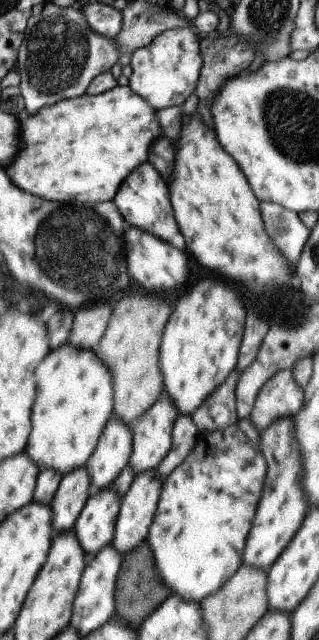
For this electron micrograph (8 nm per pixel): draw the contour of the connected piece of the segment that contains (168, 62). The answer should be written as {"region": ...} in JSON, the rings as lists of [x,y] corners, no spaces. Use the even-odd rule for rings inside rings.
{"region":[[[193,27],[175,28],[155,38],[149,45],[139,48],[131,58],[132,75],[129,85],[143,96],[155,109],[180,107],[196,91],[202,77],[203,57],[199,41],[201,36]]]}

